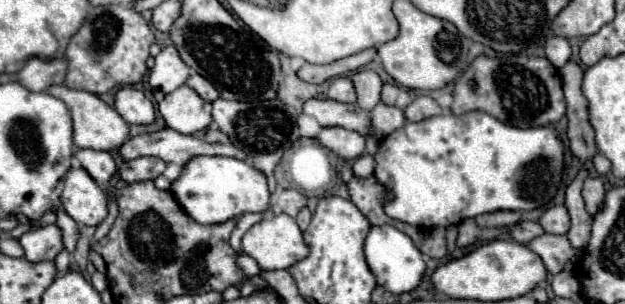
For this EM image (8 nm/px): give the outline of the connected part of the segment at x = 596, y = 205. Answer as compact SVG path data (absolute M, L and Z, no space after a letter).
M586 178L584 180L584 188L582 188L582 196L586 202L586 210L594 216L596 212L600 212L604 208L604 182L600 178Z

